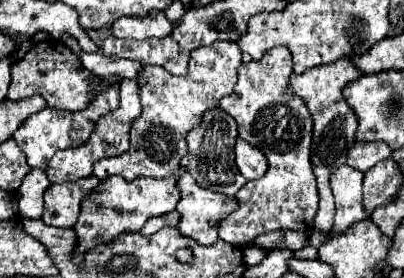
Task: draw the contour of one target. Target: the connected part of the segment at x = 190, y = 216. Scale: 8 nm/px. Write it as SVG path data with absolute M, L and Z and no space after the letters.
M189 173L179 179L177 187L181 191L179 231L201 245L213 245L219 239L219 223L237 209L235 197L199 187Z

